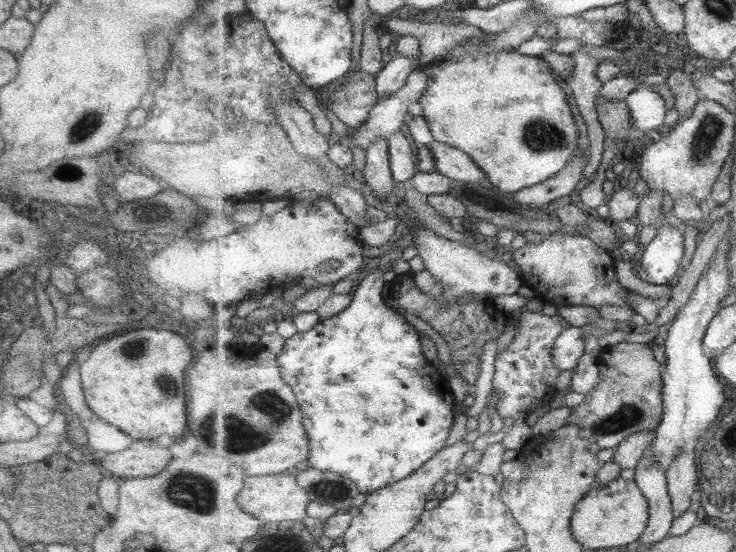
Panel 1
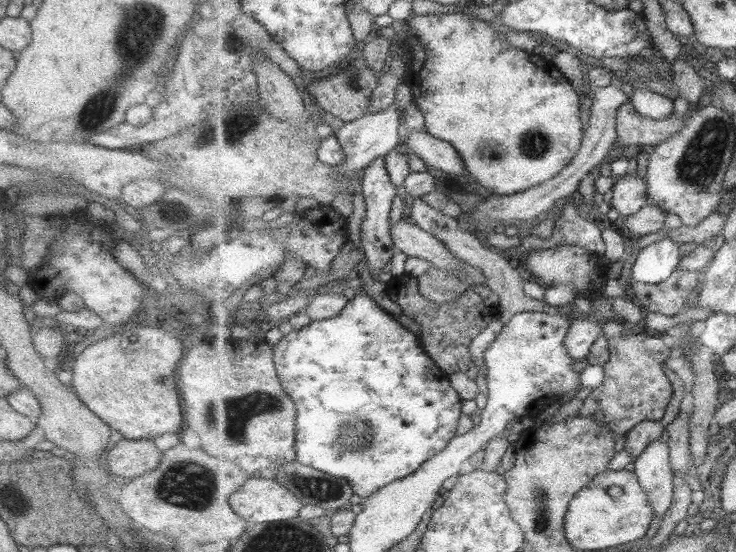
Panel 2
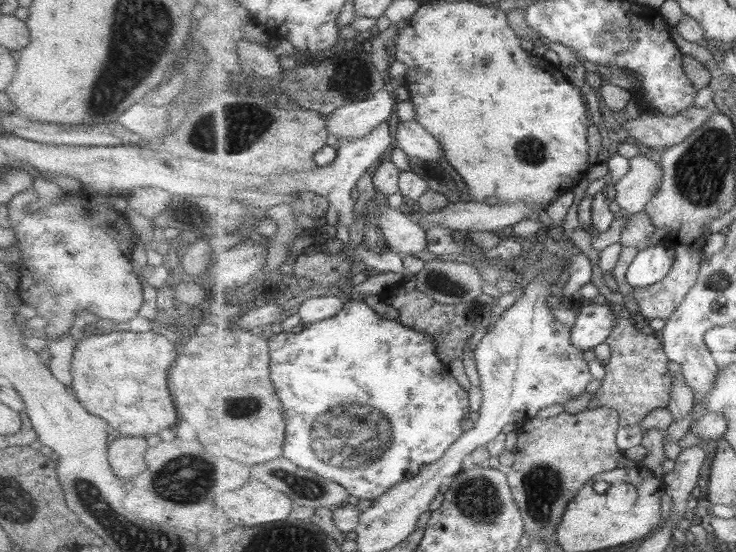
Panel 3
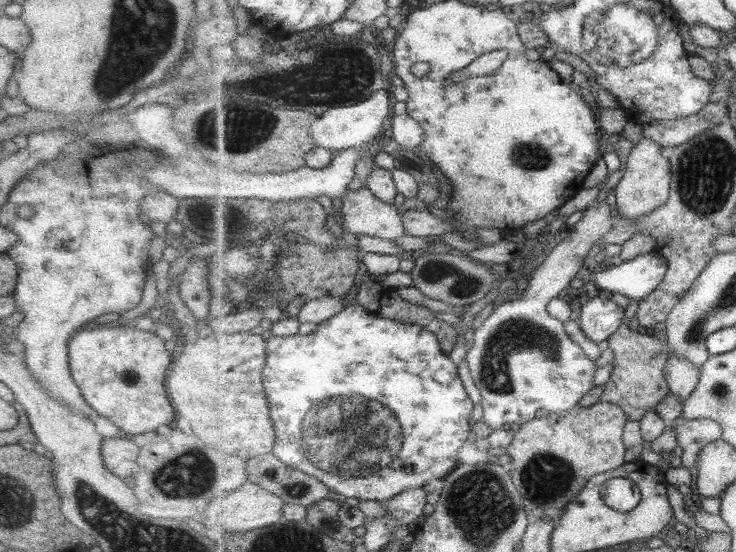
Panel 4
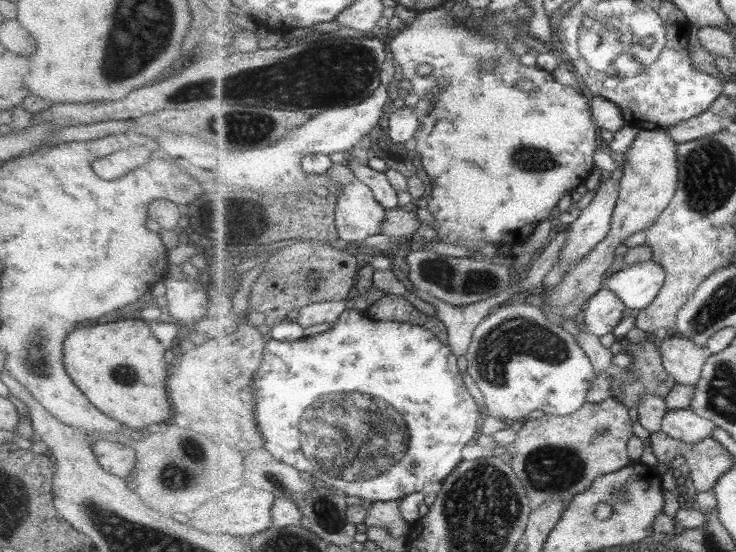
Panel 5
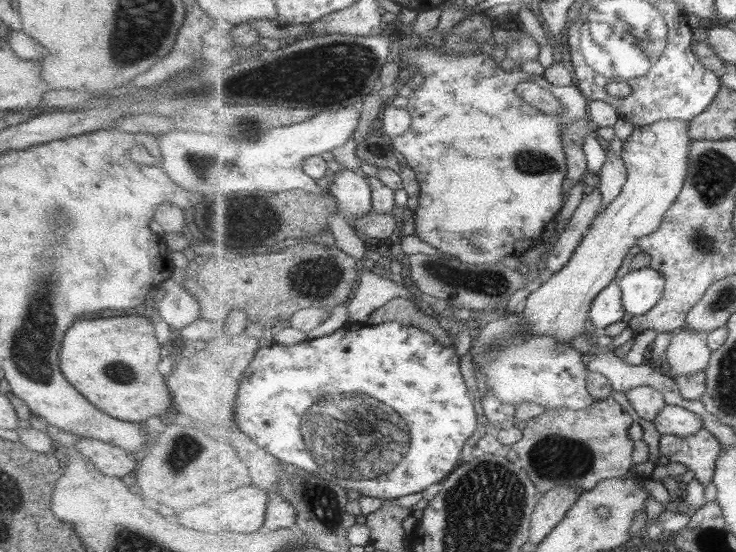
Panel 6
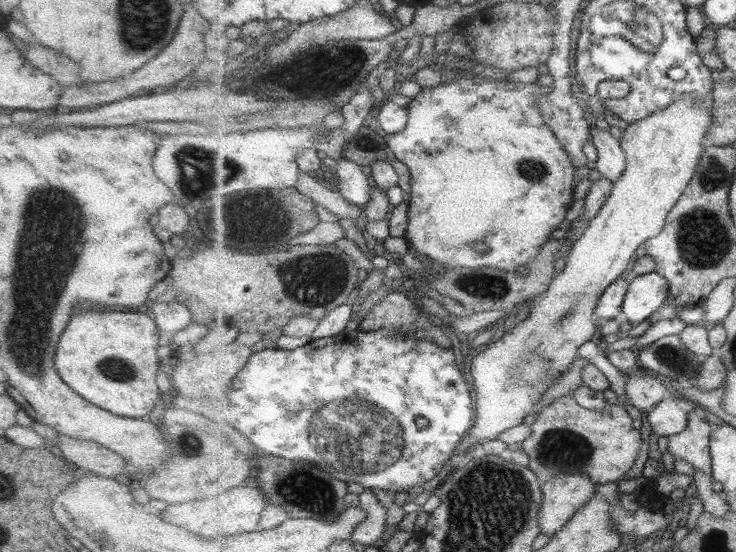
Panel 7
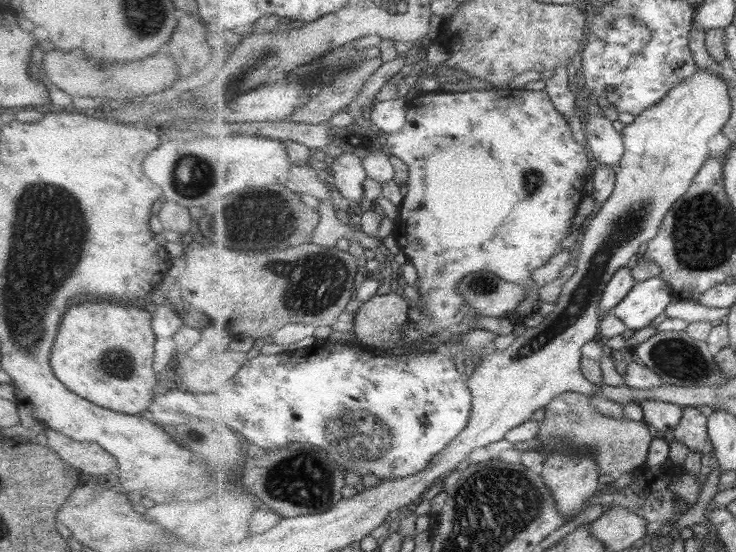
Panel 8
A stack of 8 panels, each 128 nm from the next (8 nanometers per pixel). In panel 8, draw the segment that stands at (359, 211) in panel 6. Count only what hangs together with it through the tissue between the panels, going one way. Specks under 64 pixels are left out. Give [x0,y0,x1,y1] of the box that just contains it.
[329,154,368,200]

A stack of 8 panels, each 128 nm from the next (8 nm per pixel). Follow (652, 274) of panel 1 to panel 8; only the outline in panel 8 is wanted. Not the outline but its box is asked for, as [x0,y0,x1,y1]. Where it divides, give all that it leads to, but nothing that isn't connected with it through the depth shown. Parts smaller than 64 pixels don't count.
[613,277,675,332]

